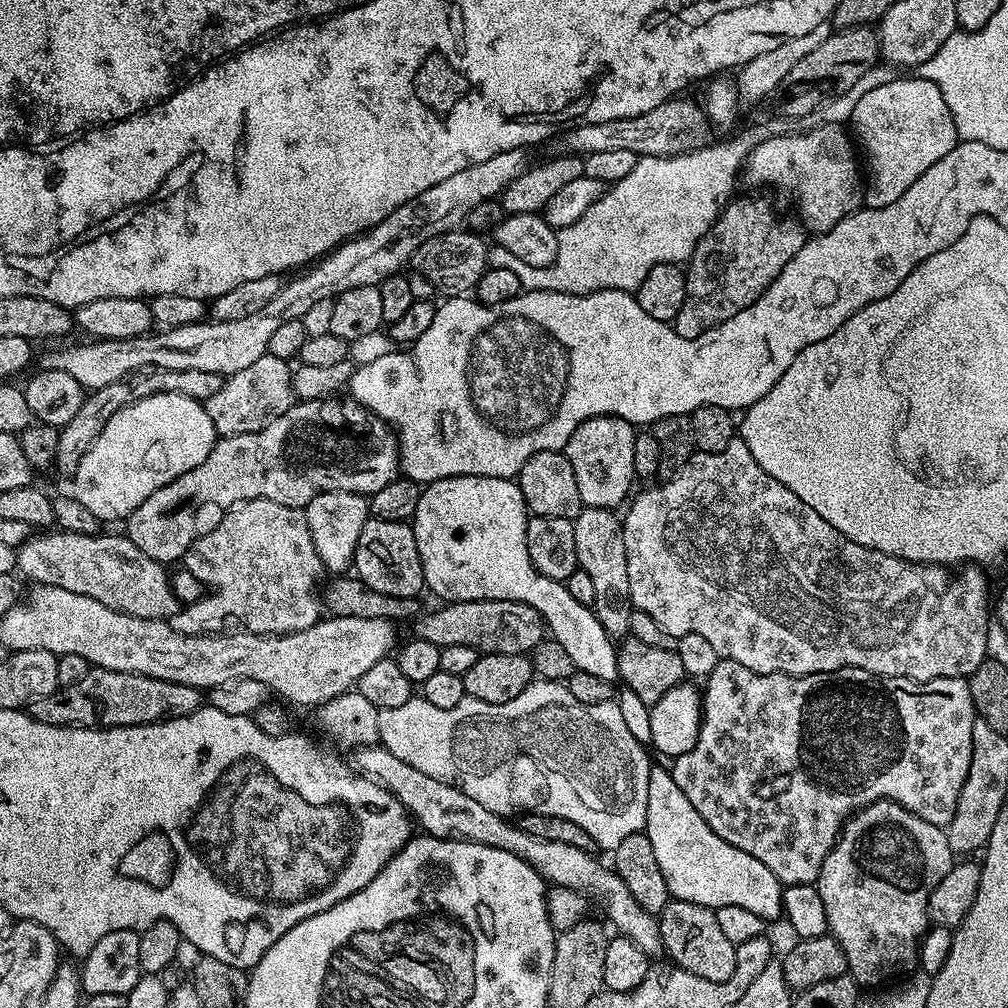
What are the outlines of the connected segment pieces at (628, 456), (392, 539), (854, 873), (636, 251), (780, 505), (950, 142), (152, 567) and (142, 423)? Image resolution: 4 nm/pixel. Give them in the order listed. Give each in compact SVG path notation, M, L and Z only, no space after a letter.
M595 416L582 422L578 430L570 434L566 455L570 466L574 466L574 478L578 478L581 505L616 510L620 503L623 505L629 499L636 476L634 442L637 435L634 425L620 416Z
M365 519L356 539L354 572L359 580L370 586L370 590L398 598L419 597L426 585L422 574L422 558L418 554L418 542L414 538L411 523Z
M875 800L873 804L867 804L861 808L859 812L848 817L847 824L840 829L840 835L836 837L836 844L830 850L830 854L822 862L822 870L817 878L815 887L820 892L822 905L825 907L825 918L827 920L827 931L842 946L842 950L846 954L846 962L848 963L848 972L853 980L861 986L867 984L880 984L883 980L888 980L891 976L896 976L899 972L907 973L908 967L915 965L918 960L918 949L924 935L930 928L928 919L928 899L934 890L934 886L938 886L938 882L942 882L942 878L946 878L946 874L952 869L954 863L954 853L950 842L948 841L948 833L945 829L934 826L930 822L926 822L922 818L918 818L910 810L903 808L901 804L897 804L894 800Z
M740 140L740 144L732 144L732 148L720 148L717 143L711 146L701 147L699 150L684 152L681 156L642 156L639 157L634 166L634 170L630 170L630 174L626 174L626 178L622 178L617 184L611 185L605 191L604 196L598 202L594 202L594 206L590 206L590 210L586 210L586 214L582 214L582 218L578 218L578 222L574 226L576 232L576 249L573 252L565 251L562 256L562 262L548 265L547 268L539 268L538 266L530 266L530 262L522 262L522 258L510 254L510 250L496 246L488 253L489 265L493 268L501 268L502 270L514 270L518 282L528 290L538 292L574 292L583 294L585 292L597 292L603 288L613 288L614 290L622 290L623 292L632 292L642 282L642 278L646 278L646 274L650 274L650 270L654 270L654 266L659 264L680 264L687 261L692 255L692 251L706 234L706 230L710 230L710 226L715 222L716 217L722 211L722 205L728 197L733 195L732 187L736 184L736 175L741 175L742 169L745 167L746 161L752 149L755 148L752 140Z
M739 438L733 439L721 453L697 451L688 459L686 466L682 466L682 470L677 476L657 483L657 485L657 488L648 488L645 492L638 493L639 491L637 491L635 495L631 497L630 503L627 505L627 508L629 507L628 513L623 513L622 516L622 527L624 530L624 545L626 546L626 566L630 574L630 598L632 599L632 607L635 611L650 614L650 618L654 618L654 622L658 622L658 626L662 626L662 630L666 630L666 634L670 634L674 637L686 634L702 634L702 636L710 642L711 646L714 646L714 650L717 651L720 658L733 660L734 662L742 662L742 666L746 666L746 670L754 670L758 674L774 674L775 672L781 672L782 674L790 674L791 676L805 676L806 674L818 674L819 672L833 672L839 668L861 668L862 670L870 670L870 674L897 676L898 678L910 678L911 680L958 678L959 676L967 678L972 675L974 670L978 670L978 666L982 666L982 662L989 655L988 580L980 573L983 571L981 571L979 567L961 567L959 571L957 571L960 573L955 576L955 574L952 573L955 571L938 564L915 564L909 560L898 558L897 556L882 554L873 548L858 546L858 542L854 542L850 538L846 538L846 534L834 530L834 526L830 526L830 522L826 522L826 518L822 518L822 514L818 514L818 510L814 510L814 506L806 506L806 502L802 502L802 498L798 498L798 494L794 494L794 490L782 486L782 482L778 482L778 478L770 478L770 474L766 474L766 470L762 470L762 466L758 466L758 462L754 462L754 454L750 454L750 450L744 440Z
M889 78L854 106L850 124L856 127L855 139L858 144L860 139L863 159L868 159L864 204L870 208L890 206L890 202L902 198L938 158L946 158L958 143L954 118L942 90L929 80L911 79Z
M56 530L53 536L44 535L48 534L33 535L16 553L16 568L22 575L29 576L32 579L30 581L62 587L74 594L88 595L103 606L116 608L138 618L167 621L174 613L180 611L182 603L172 590L172 581L165 565L142 554L142 550L138 550L138 546L134 546L134 542L130 542L127 535L100 536L101 534L78 534L67 530Z
M160 392L134 402L106 422L102 434L98 434L94 446L90 446L77 466L75 502L97 521L123 521L154 490L206 462L206 454L210 454L217 439L214 422L210 422L210 414L201 401Z

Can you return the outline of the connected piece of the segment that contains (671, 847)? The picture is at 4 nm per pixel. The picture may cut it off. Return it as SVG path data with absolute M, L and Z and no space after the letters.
M665 765L649 767L647 820L644 827L673 899L694 902L713 910L732 905L750 894L748 872L764 872L760 870L760 862L756 858L714 834L694 804L674 782L671 771Z

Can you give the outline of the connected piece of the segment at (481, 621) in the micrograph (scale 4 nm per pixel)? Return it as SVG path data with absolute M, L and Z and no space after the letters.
M458 600L445 603L444 608L437 612L421 615L415 621L415 639L434 642L440 649L446 646L474 646L481 654L514 654L522 656L531 654L534 646L538 646L546 638L546 625L544 619L534 610L534 606L524 604L520 600Z

